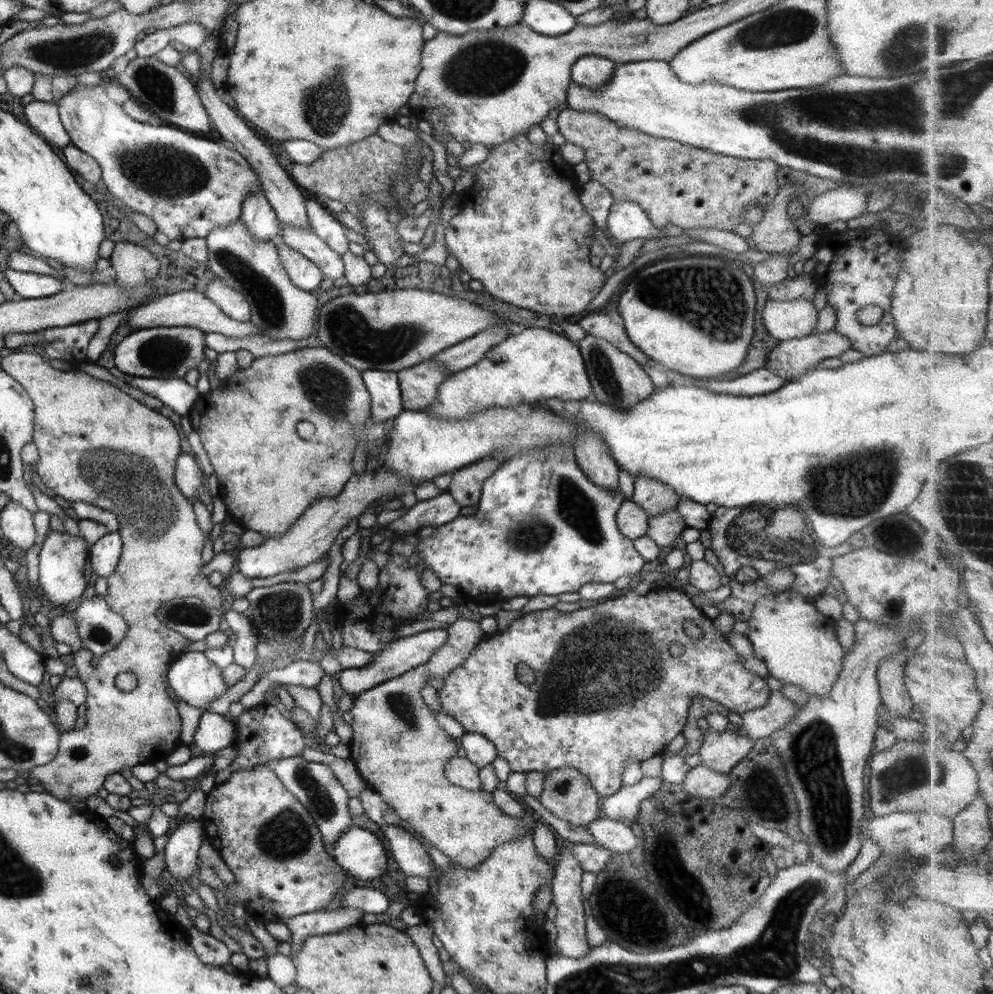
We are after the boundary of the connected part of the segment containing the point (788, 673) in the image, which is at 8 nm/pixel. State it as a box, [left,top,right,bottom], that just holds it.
[745,590,845,696]

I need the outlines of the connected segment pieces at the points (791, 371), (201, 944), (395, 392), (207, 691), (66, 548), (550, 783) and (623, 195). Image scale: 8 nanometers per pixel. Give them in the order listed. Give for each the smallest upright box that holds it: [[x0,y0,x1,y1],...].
[[764,329,849,382],[186,926,231,967],[361,370,402,423],[165,652,227,709],[38,531,89,604],[537,769,601,827],[554,105,779,231]]

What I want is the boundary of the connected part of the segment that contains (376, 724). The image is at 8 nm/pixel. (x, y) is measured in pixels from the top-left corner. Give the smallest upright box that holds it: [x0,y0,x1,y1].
[348,617,535,869]

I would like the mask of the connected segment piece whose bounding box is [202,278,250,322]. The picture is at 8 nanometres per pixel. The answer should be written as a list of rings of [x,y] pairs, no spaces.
[[[219,278],[211,280],[207,286],[205,286],[205,291],[202,293],[205,298],[209,298],[215,303],[215,306],[233,320],[239,322],[249,322],[249,305],[245,300],[245,297],[241,293],[231,289],[231,287],[226,286],[226,283]]]

